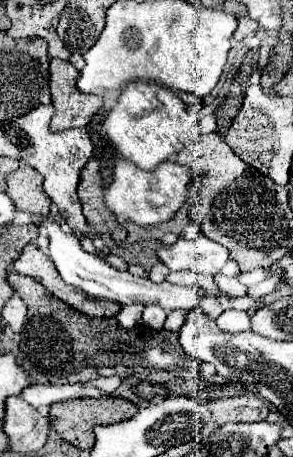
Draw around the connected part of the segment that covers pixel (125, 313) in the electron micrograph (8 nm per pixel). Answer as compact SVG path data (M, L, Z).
M132 303L132 305L124 305L122 307L122 311L116 315L116 319L118 319L118 323L124 327L124 329L132 329L132 327L136 327L142 319L142 305L138 305L138 303Z

